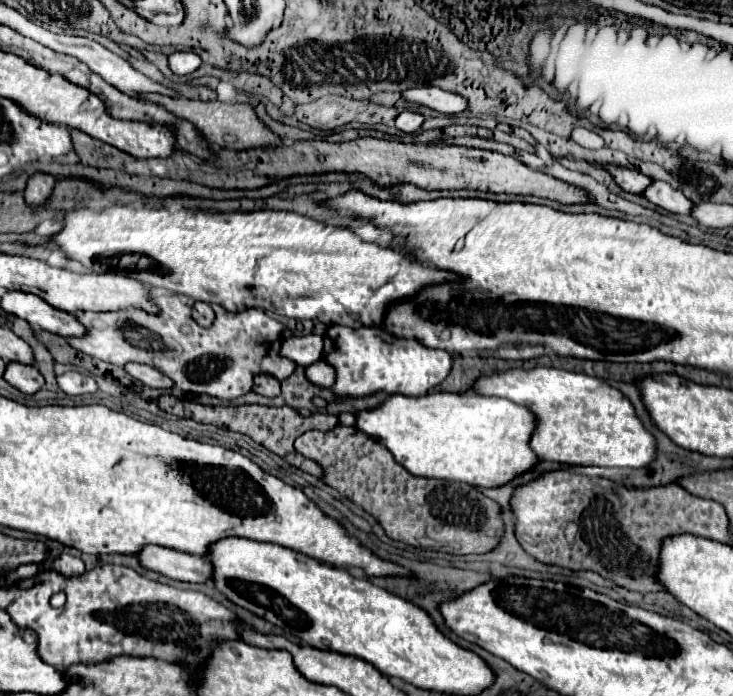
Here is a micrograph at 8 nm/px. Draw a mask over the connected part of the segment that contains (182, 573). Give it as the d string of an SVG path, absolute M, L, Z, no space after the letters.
M148 545L140 555L140 563L156 573L162 573L176 581L186 583L206 583L212 579L214 571L206 557L198 557L192 553L182 553L176 549Z

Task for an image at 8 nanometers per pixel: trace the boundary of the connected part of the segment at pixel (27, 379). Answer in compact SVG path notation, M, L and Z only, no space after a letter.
M8 363L4 379L16 387L18 391L26 395L34 395L44 387L44 377L34 365L22 365L22 363Z

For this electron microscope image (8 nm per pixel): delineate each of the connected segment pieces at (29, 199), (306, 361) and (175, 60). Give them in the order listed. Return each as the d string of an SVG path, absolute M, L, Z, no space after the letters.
M34 175L30 181L28 181L28 187L26 187L26 193L24 193L24 199L28 203L28 207L44 207L48 203L48 199L52 197L52 191L54 191L54 177L52 175Z
M306 335L306 337L288 337L280 349L284 357L290 357L300 367L310 367L312 361L322 357L322 337Z
M172 53L168 55L168 67L174 75L188 75L202 65L202 59L196 53Z

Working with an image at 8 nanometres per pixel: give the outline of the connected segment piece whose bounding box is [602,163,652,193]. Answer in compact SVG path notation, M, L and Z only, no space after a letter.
M604 163L602 169L606 169L612 175L616 185L620 185L624 191L630 191L630 193L644 193L646 185L652 183L650 177L646 177L644 173L640 173L636 169L620 167L620 165L614 165L614 163Z

